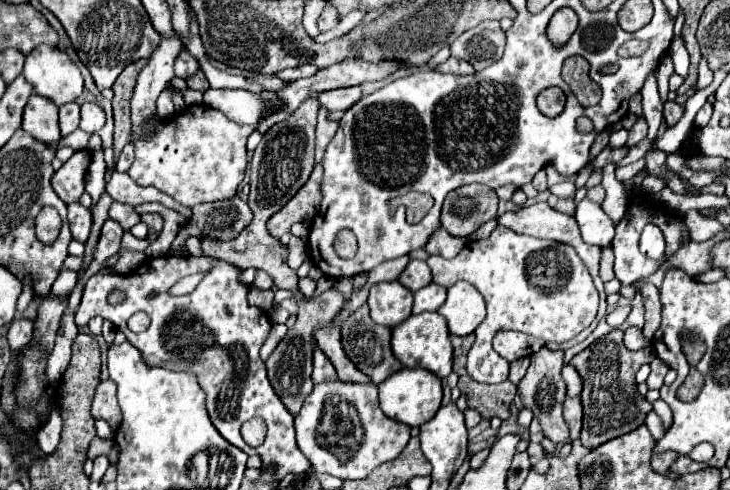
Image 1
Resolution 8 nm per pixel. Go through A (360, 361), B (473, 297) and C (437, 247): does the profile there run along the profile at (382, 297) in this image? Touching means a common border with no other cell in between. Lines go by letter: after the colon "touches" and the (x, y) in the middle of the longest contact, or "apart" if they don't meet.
A: touches (374, 320)
B: apart
C: apart

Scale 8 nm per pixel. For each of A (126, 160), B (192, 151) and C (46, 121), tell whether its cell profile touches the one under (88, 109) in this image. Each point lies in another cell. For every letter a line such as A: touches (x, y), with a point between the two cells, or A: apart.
A: apart
B: apart
C: apart

